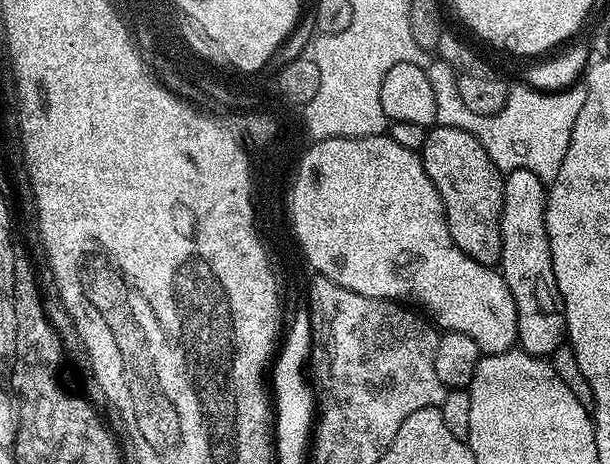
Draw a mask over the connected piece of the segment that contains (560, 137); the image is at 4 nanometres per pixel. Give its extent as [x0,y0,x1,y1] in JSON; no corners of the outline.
[426,59,585,182]

